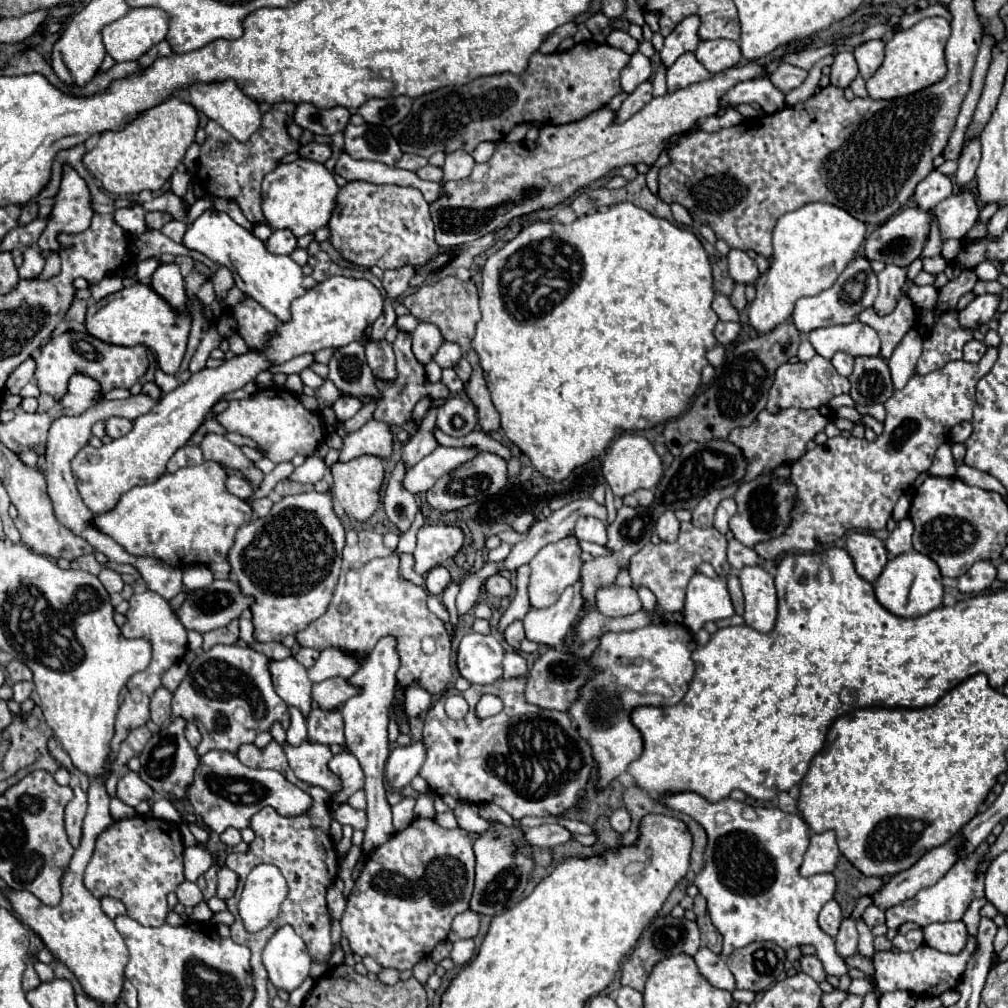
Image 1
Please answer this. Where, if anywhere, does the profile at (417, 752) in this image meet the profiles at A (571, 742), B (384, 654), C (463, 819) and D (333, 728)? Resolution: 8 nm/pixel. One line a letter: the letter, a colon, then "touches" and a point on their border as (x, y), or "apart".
A: touches (426, 753)
B: touches (385, 766)
C: apart
D: apart

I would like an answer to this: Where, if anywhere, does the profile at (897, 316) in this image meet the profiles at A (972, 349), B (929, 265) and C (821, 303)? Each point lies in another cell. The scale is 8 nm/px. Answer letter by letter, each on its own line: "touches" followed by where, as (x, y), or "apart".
A: apart
B: apart
C: touches (862, 311)

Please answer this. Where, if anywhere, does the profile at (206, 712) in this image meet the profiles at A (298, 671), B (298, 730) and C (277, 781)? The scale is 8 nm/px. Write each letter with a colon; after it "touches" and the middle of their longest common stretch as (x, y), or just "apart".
A: touches (274, 687)
B: touches (289, 719)
C: touches (219, 751)

